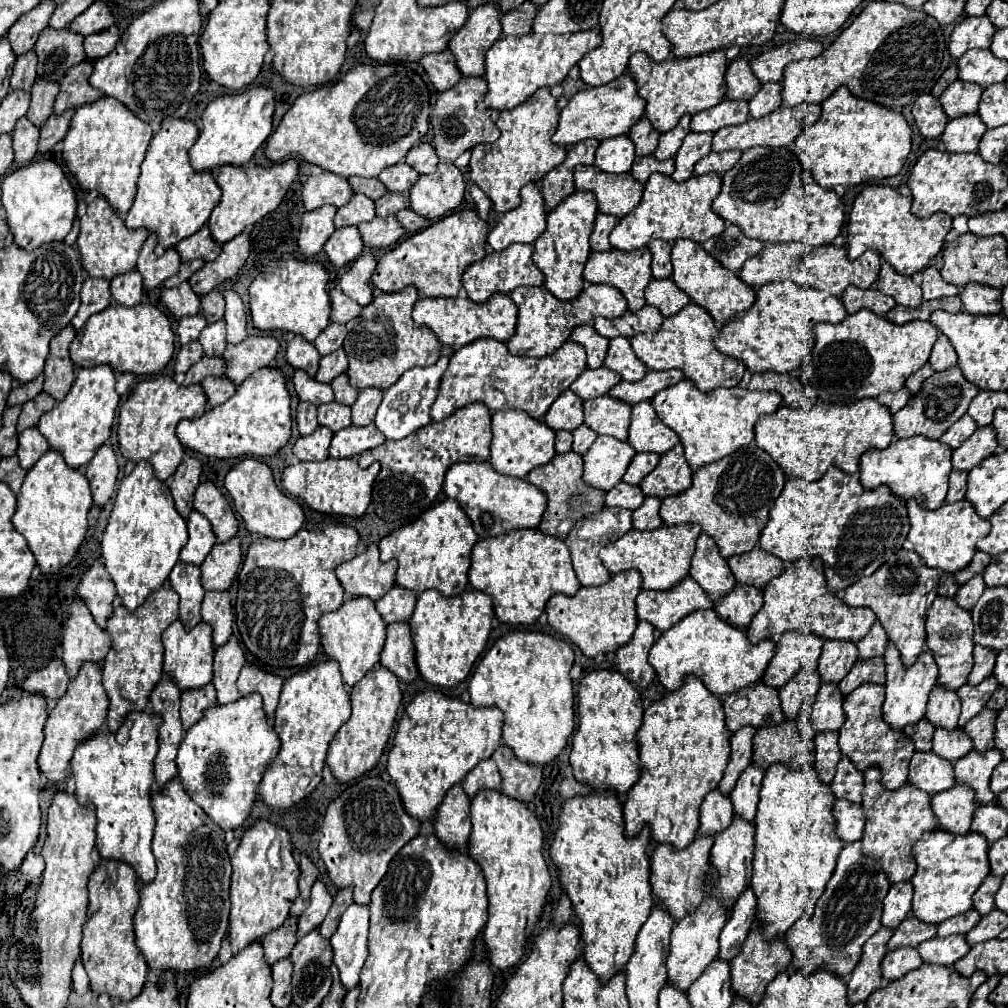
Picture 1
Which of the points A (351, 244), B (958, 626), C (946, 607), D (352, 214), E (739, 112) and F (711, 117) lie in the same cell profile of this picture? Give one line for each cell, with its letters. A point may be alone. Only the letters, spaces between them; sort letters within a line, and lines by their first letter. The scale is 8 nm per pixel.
A
B C
D
E F

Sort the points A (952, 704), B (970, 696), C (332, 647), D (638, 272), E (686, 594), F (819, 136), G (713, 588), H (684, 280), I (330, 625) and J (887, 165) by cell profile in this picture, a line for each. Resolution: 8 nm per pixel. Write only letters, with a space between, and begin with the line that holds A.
A
B
C I
D
E
F J
G
H

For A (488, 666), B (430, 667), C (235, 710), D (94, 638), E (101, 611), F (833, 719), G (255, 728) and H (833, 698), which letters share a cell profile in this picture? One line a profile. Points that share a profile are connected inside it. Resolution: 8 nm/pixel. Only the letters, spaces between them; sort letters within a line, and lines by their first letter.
A
B
C G
D
E
F H

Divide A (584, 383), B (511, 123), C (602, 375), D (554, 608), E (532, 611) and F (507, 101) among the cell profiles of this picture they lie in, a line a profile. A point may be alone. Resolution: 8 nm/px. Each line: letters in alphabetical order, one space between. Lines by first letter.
A C
B
D
E
F

